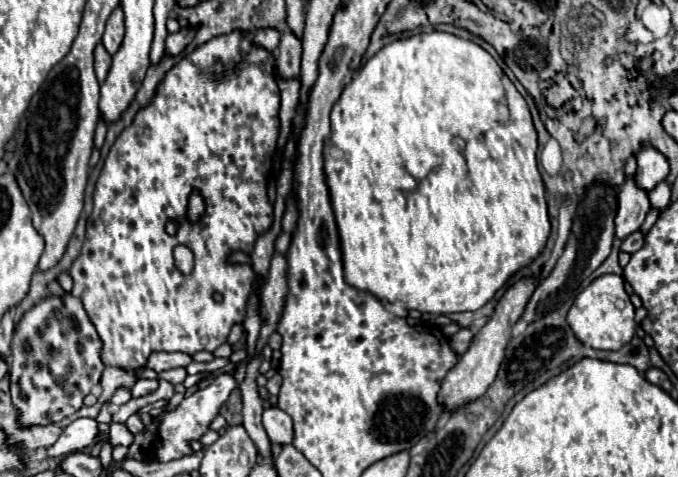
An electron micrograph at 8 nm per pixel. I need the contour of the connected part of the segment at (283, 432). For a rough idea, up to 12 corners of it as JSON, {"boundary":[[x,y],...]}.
{"boundary":[[268,406],[262,424],[274,444],[290,444],[292,418]]}

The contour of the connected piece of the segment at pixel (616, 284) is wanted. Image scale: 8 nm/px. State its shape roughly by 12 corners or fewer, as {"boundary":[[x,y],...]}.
{"boundary":[[622,276],[586,286],[568,312],[584,346],[620,350],[636,332]]}

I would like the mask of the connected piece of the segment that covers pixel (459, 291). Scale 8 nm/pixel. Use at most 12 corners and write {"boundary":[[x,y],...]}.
{"boundary":[[478,44],[376,52],[330,114],[344,280],[478,310],[546,246]]}

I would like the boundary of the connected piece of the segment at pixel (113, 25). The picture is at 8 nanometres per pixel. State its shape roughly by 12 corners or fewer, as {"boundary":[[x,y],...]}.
{"boundary":[[114,8],[102,44],[114,54],[124,38],[124,12]]}

